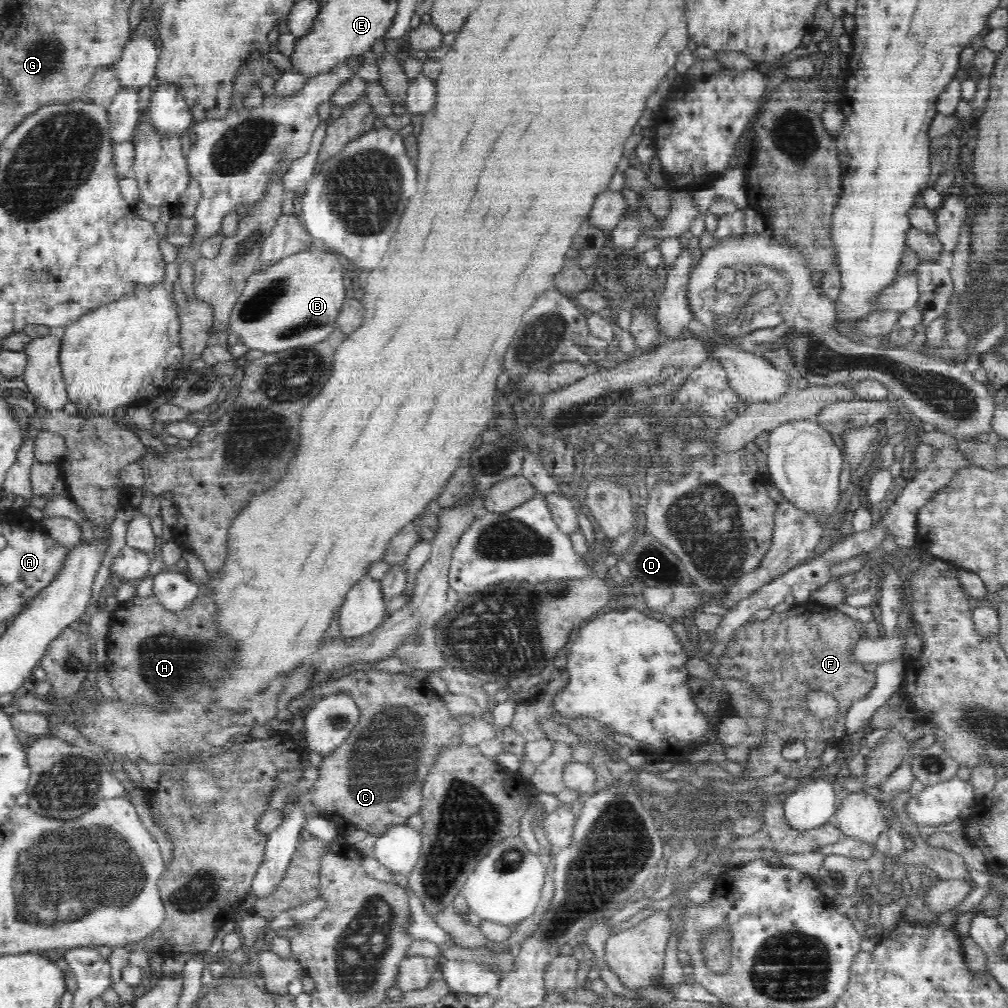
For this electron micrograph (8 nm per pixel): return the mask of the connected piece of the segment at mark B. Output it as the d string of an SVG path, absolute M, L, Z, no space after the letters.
M305 248L260 267L248 278L235 305L229 332L238 334L240 343L248 346L253 354L322 343L339 328L337 320L347 300L343 275L345 267L340 256L320 248Z

